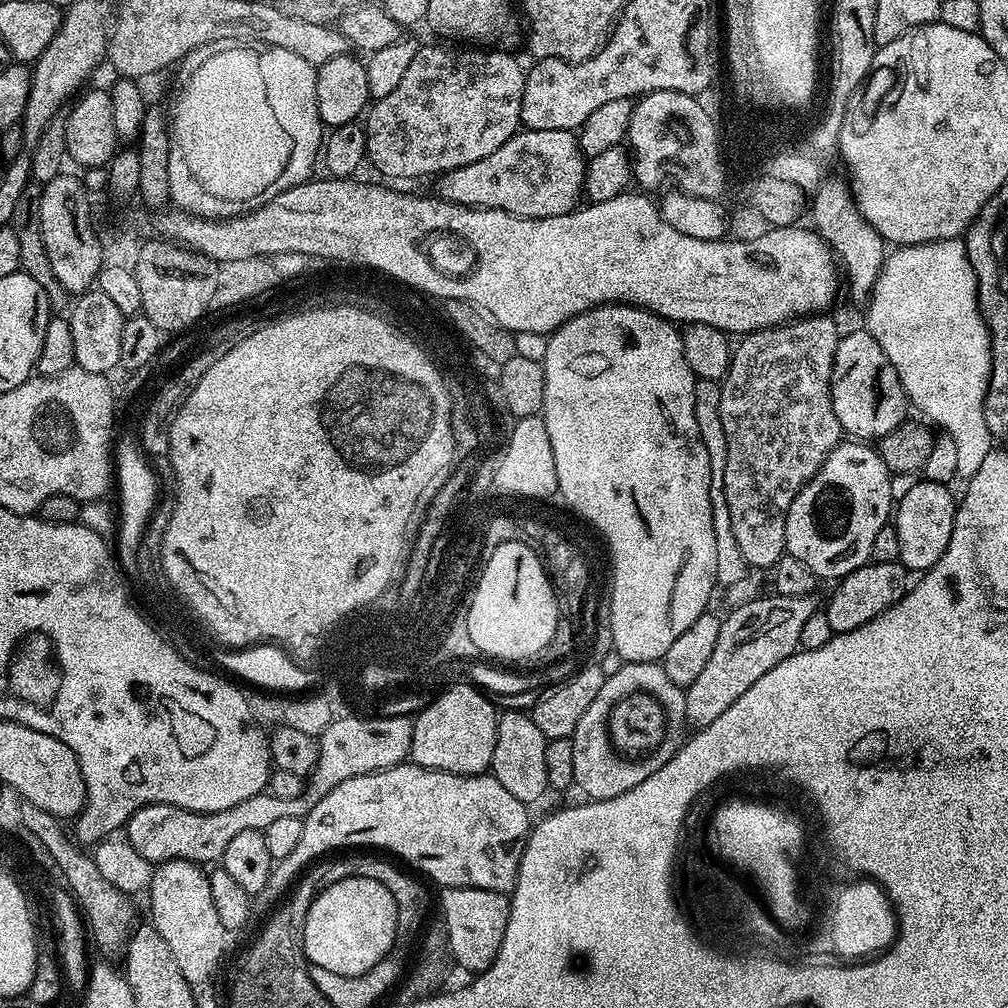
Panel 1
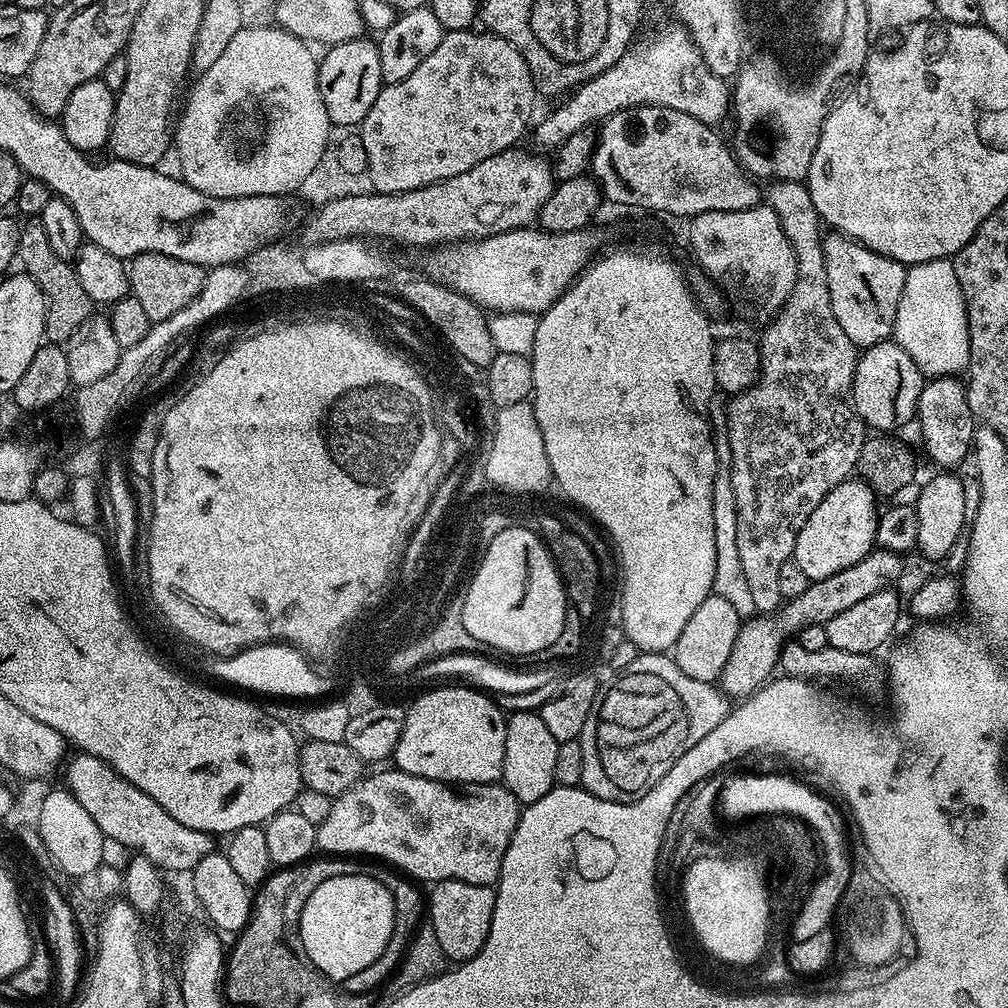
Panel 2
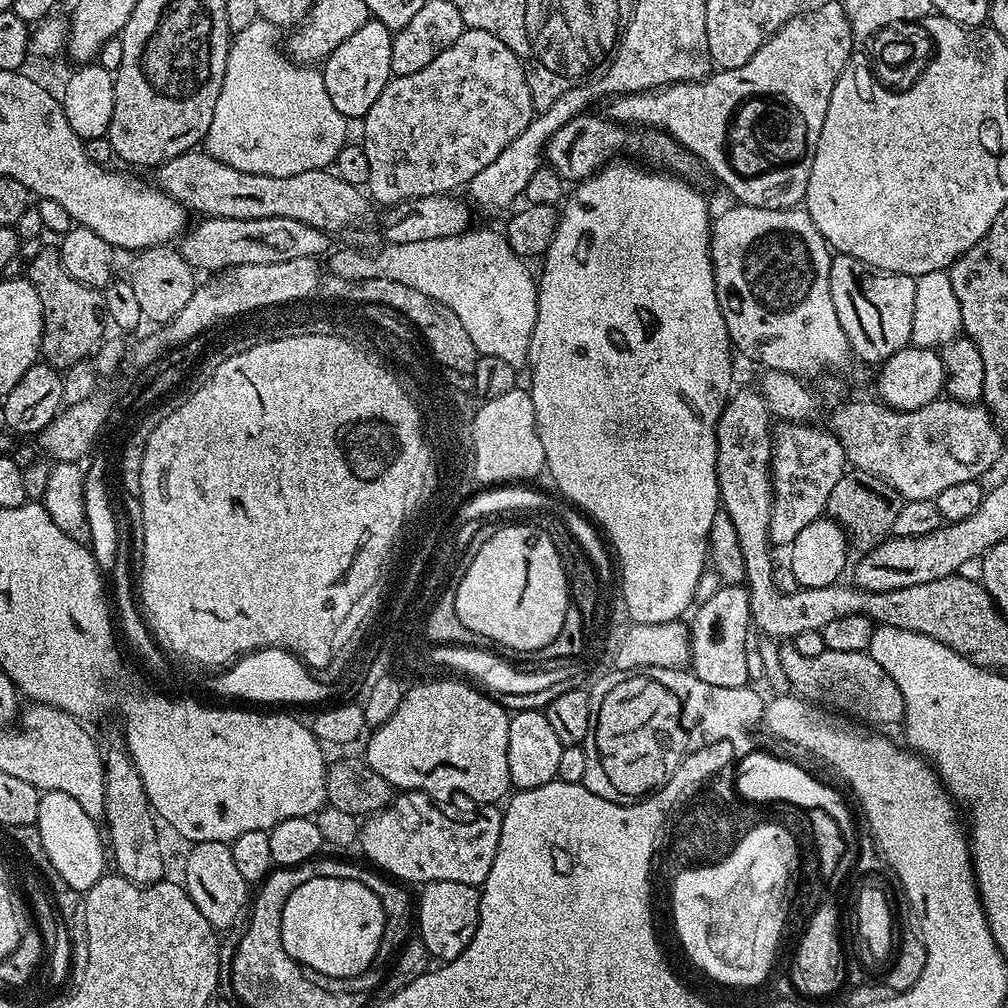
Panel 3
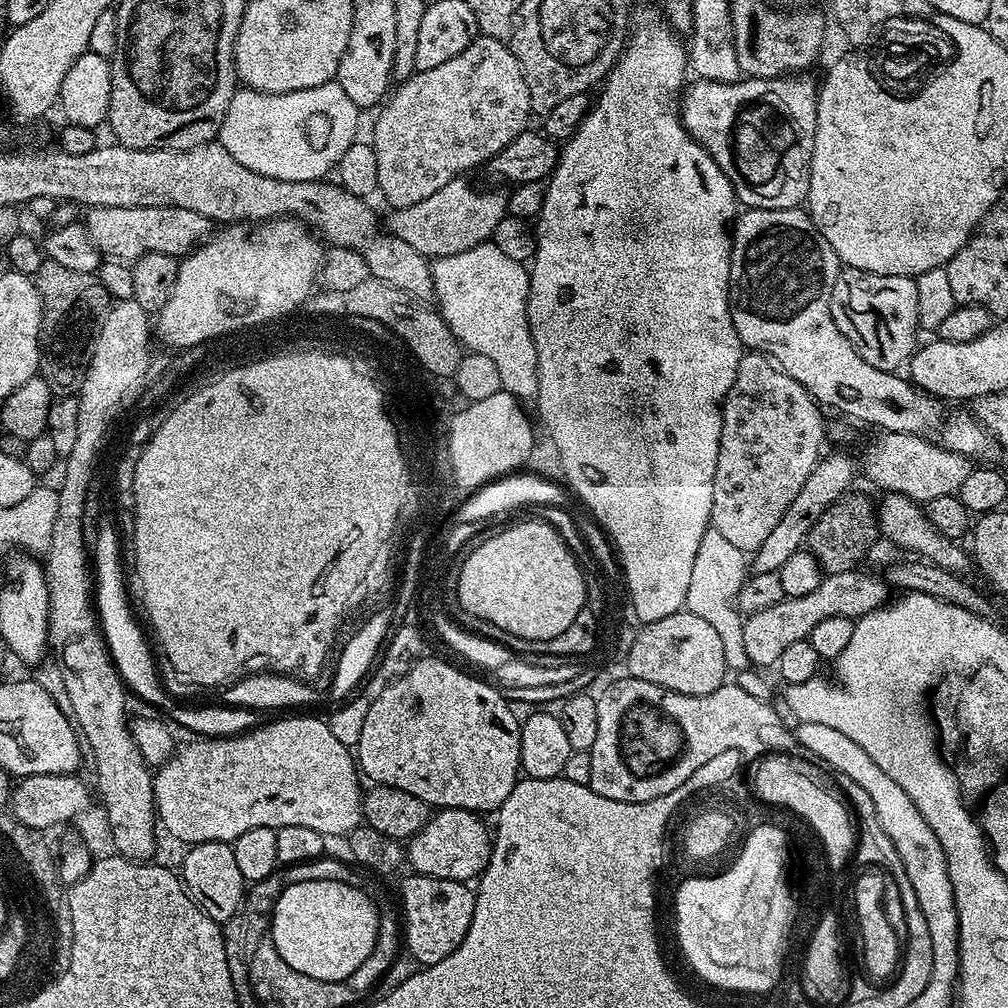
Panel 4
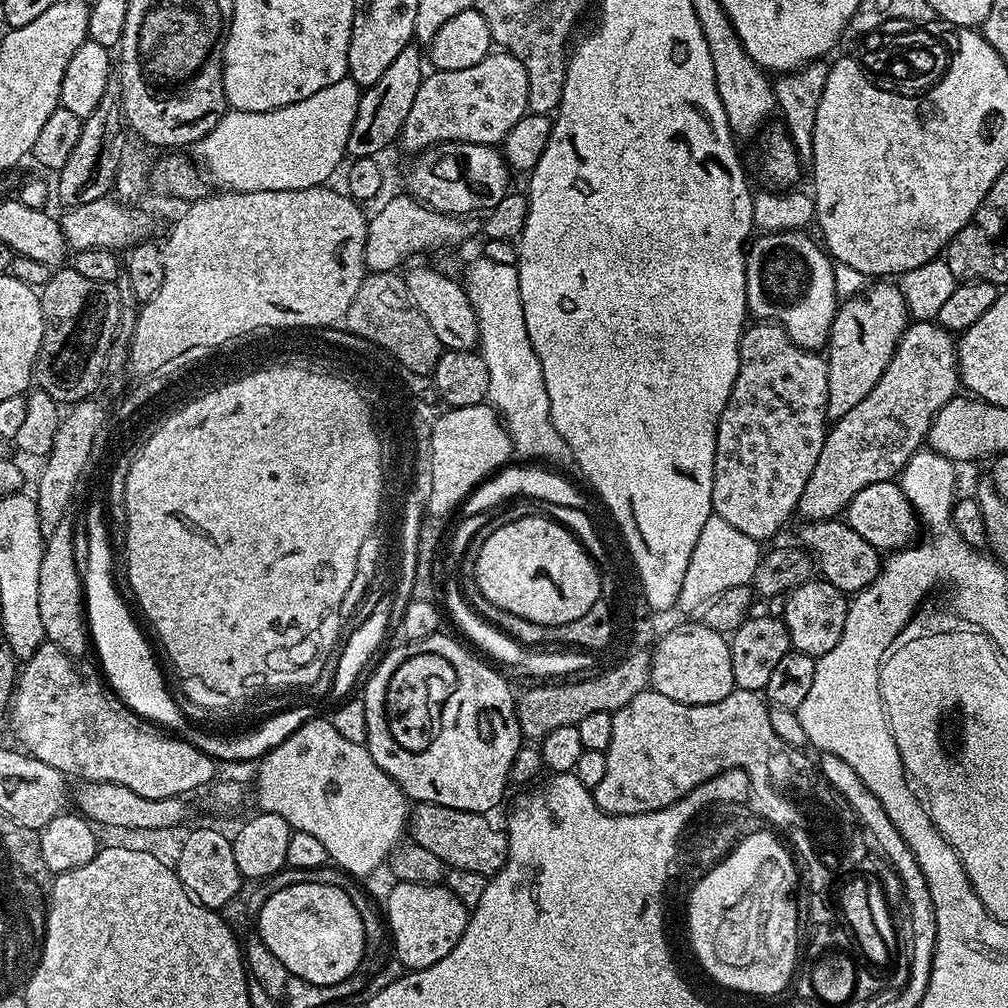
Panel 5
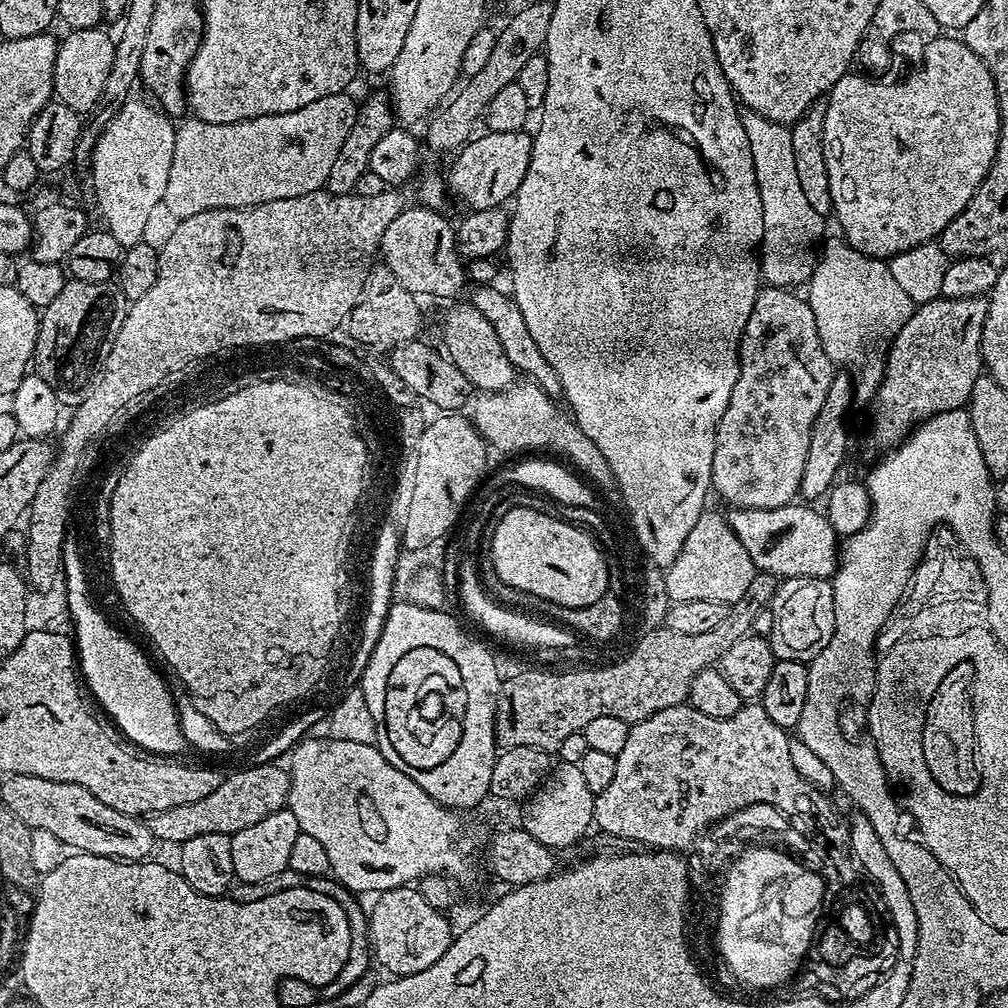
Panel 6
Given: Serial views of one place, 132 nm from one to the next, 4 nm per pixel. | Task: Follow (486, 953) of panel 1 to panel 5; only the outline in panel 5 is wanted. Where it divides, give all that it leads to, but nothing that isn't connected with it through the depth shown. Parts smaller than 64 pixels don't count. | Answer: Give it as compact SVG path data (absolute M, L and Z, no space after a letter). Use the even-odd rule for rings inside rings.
M393 883L388 892L388 914L386 928L390 933L390 944L396 947L394 956L404 964L405 969L429 968L434 962L442 962L468 925L469 905L464 905L450 889L439 884Z

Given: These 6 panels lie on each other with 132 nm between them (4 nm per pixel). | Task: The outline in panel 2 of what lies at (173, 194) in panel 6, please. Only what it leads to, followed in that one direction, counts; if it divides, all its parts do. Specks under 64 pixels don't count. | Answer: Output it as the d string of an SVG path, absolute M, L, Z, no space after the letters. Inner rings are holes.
M245 26L238 34L234 34L230 46L226 46L228 52L224 55L224 72L216 72L216 68L210 66L209 70L199 73L195 81L200 85L198 88L194 83L191 88L196 92L196 96L187 93L186 100L192 103L192 108L183 107L188 116L179 115L178 125L174 130L174 152L181 156L178 164L178 172L190 186L202 190L211 196L221 196L222 198L238 198L239 196L266 196L275 194L286 196L289 193L284 186L278 182L278 178L266 178L260 176L266 170L266 162L254 160L254 152L258 150L260 142L260 132L262 130L250 130L250 98L254 108L264 106L270 110L270 104L282 104L288 98L294 98L294 94L304 94L314 90L314 82L318 82L318 69L312 72L312 65L317 63L317 57L308 60L308 56L313 52L305 41L297 40L294 34L285 32L279 26L272 28L251 28ZM276 40L280 40L280 60L276 60ZM292 48L300 48L300 56L292 52ZM288 52L292 52L292 60L288 60Z

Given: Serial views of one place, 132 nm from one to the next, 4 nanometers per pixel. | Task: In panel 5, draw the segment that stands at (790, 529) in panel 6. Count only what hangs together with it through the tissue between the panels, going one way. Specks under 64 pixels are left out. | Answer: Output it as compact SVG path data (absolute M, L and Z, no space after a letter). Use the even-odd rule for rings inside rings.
M813 520L802 524L799 543L813 556L821 577L845 595L860 592L877 577L882 567L879 549L866 542L842 520Z

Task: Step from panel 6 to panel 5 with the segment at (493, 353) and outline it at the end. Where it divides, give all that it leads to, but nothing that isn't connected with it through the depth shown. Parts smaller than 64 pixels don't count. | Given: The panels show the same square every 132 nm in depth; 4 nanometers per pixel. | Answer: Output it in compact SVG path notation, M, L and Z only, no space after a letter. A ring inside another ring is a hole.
M412 268L402 283L408 288L408 299L417 310L430 322L430 330L438 334L438 342L445 349L454 352L471 352L477 347L480 339L478 322L474 308L468 297L465 285L432 268Z

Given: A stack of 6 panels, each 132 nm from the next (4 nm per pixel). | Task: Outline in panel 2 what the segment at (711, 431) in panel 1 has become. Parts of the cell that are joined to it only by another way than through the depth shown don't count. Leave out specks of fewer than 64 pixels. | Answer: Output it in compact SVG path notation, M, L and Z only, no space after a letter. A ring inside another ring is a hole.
M721 391L712 395L708 421L712 423L714 454L716 455L716 473L714 474L714 582L712 591L718 598L726 598L742 618L757 615L753 596L742 570L741 556L737 547L737 507L735 505L733 483L731 482L731 450L727 440L727 408L729 397Z

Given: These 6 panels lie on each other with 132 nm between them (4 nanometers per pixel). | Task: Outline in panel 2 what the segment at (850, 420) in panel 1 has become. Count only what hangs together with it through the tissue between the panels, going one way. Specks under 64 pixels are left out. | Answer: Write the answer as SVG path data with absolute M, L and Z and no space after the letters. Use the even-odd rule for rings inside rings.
M889 338L863 349L856 357L854 382L852 383L852 406L860 421L880 434L895 433L895 428L913 423L926 377L920 367L902 350L895 339Z

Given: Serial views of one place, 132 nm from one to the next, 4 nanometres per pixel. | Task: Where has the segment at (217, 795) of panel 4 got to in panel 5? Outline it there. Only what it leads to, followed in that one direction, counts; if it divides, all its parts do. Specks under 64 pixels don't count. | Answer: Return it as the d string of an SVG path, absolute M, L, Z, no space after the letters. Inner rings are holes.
M315 718L307 721L304 725L298 727L294 734L290 734L290 738L286 738L281 745L275 746L263 757L258 760L260 769L256 772L256 808L262 812L270 814L278 814L282 818L286 818L286 822L298 832L311 834L312 837L318 838L318 842L322 842L322 846L326 846L326 854L329 861L336 867L343 869L355 878L363 878L368 876L376 867L383 865L387 861L388 856L394 851L405 839L406 829L408 826L408 814L410 811L410 801L405 796L403 790L398 786L398 782L394 778L390 778L390 774L386 774L378 766L378 762L374 762L374 758L370 754L367 746L358 742L350 742L346 738L342 738L342 734L338 734L338 730L334 730L331 719Z

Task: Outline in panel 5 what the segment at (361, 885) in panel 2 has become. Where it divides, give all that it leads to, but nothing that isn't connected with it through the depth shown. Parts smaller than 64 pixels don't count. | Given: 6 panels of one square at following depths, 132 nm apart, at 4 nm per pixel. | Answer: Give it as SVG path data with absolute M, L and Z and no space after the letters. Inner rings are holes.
M302 882L278 890L261 906L260 915L255 919L255 930L260 931L266 947L272 956L285 968L285 973L300 976L311 984L337 984L361 971L364 960L366 937L362 918L350 902L349 895L338 886L320 885L318 882Z

